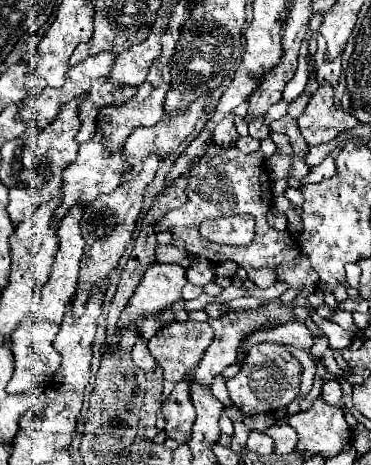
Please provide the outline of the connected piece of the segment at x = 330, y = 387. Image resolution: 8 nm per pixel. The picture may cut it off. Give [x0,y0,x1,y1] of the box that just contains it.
[321,381,345,407]

